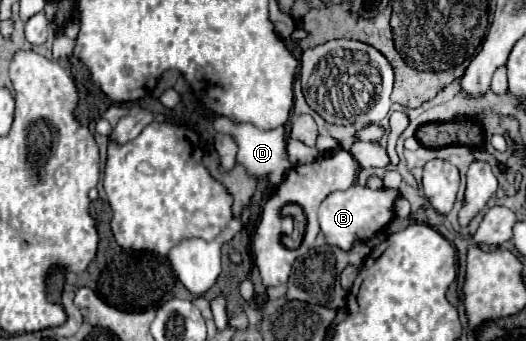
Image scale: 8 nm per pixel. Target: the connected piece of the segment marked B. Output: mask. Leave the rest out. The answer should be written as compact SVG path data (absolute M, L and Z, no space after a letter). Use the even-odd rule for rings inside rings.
M352 185L346 191L336 191L328 195L320 209L318 209L318 221L320 229L326 235L326 241L330 245L338 245L342 249L350 249L356 241L368 241L372 239L382 227L386 227L392 217L394 217L394 199L396 191L394 189L368 189L360 185Z

